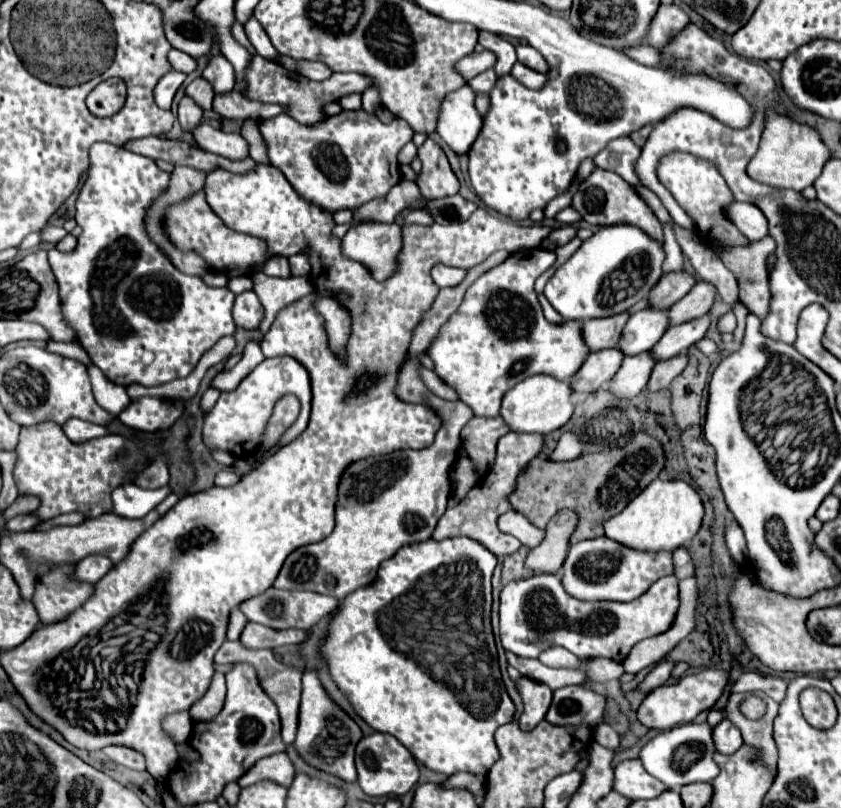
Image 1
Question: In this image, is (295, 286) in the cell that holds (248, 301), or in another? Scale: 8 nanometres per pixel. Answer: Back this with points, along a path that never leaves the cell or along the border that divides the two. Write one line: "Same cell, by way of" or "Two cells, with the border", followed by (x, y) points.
Two cells, with the border (253, 290), (255, 291), (256, 295), (258, 295), (258, 299), (260, 299), (261, 306), (263, 307), (263, 317), (260, 321), (258, 330)

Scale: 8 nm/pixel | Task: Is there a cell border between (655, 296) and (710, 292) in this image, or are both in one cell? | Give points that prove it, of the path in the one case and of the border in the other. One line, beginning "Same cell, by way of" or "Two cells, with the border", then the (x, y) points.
Two cells, with the border (668, 310), (672, 305), (680, 301), (682, 297), (685, 297), (699, 280)

